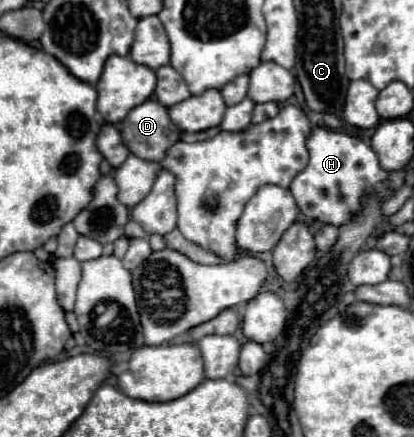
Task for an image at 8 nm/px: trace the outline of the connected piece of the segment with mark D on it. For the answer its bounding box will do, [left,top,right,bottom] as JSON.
[121,100,181,162]

